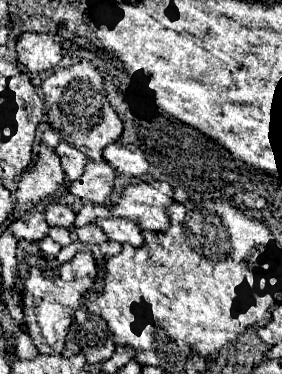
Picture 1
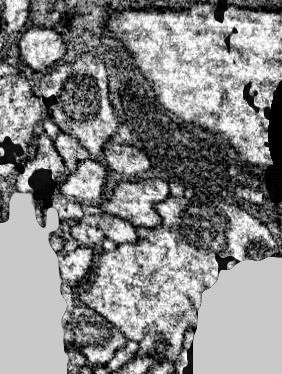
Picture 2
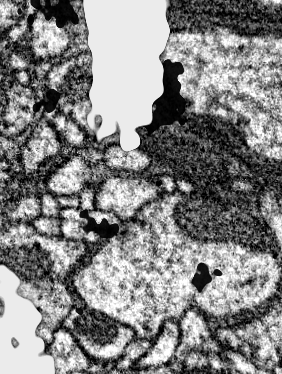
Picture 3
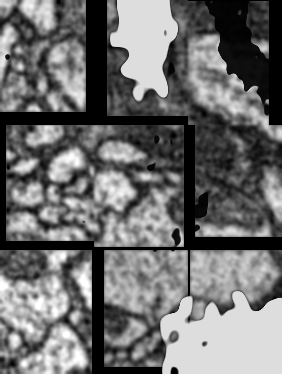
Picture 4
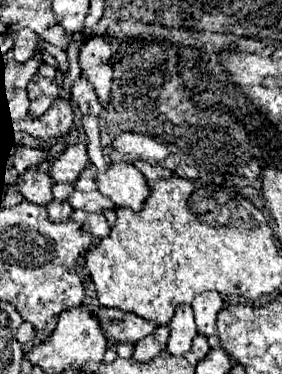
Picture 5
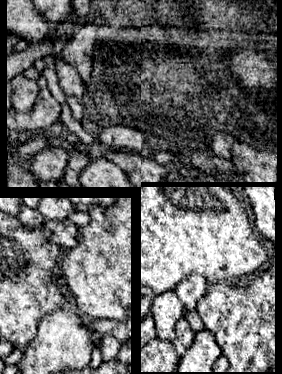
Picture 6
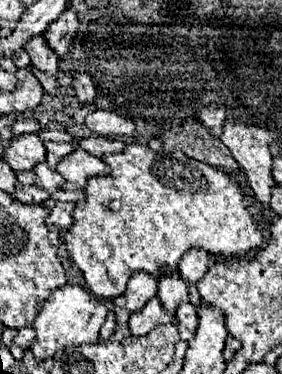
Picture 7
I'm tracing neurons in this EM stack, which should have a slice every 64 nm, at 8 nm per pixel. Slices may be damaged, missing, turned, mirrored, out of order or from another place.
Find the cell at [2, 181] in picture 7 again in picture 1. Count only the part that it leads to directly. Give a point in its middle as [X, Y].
[32, 226]

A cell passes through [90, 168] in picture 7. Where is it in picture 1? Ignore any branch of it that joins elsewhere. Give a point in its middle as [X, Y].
[145, 202]

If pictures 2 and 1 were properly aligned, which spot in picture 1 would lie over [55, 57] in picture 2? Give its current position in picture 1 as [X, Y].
[55, 57]

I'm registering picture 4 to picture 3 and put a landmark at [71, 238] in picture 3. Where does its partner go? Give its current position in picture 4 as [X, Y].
[76, 229]

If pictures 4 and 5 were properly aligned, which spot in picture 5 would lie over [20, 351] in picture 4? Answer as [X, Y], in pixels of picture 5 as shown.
[32, 341]

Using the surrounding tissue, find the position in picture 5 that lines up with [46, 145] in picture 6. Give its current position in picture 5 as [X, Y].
[59, 145]

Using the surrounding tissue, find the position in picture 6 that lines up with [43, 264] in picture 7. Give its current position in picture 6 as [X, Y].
[39, 284]

